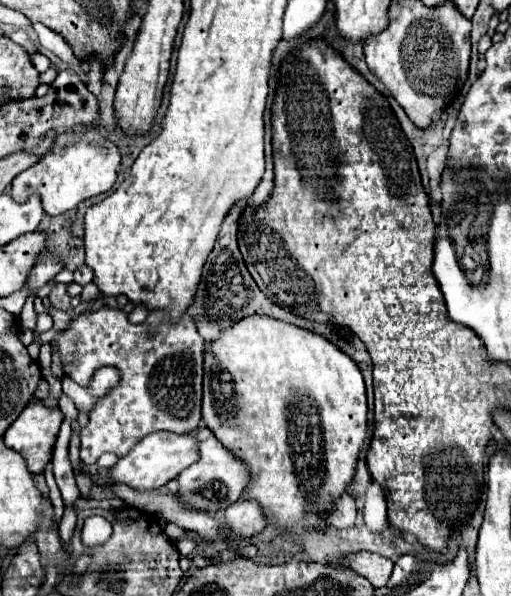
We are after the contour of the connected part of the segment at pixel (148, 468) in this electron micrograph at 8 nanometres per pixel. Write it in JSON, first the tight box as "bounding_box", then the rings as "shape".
{"bounding_box":[108,431,198,491],"shape":[[[170,431],[152,433],[142,441],[138,441],[138,445],[134,445],[134,449],[128,455],[120,457],[118,463],[108,469],[108,483],[114,483],[114,485],[124,483],[136,491],[152,491],[152,489],[164,487],[166,481],[174,479],[176,473],[184,471],[188,465],[192,465],[198,459],[196,445],[198,441],[190,435],[176,435]]]}

